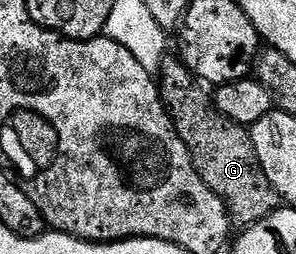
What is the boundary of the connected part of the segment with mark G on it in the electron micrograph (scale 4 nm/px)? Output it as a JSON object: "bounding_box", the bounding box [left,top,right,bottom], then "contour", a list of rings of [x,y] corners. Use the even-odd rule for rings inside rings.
{"bounding_box":[156,56,280,227],"contour":[[[167,56],[162,59],[162,67],[156,72],[158,92],[162,102],[170,114],[172,124],[184,140],[188,152],[192,156],[192,164],[196,172],[224,200],[226,214],[235,227],[254,226],[264,220],[273,210],[279,209],[280,199],[276,188],[268,184],[268,176],[264,176],[264,168],[260,168],[260,160],[256,156],[256,148],[252,148],[252,136],[249,129],[224,116],[214,106],[213,97],[201,90],[199,79],[178,56]]]}

